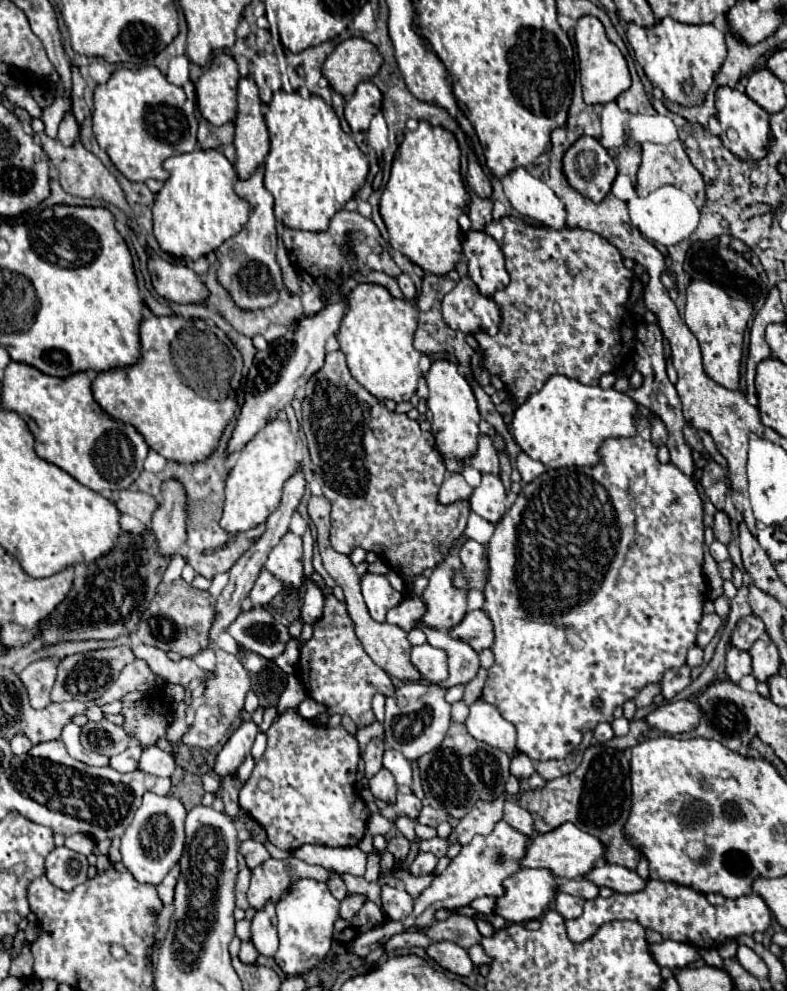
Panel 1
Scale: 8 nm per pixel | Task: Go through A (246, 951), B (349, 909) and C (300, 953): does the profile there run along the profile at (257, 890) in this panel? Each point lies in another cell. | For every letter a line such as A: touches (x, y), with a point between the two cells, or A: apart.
A: apart
B: apart
C: touches (297, 880)

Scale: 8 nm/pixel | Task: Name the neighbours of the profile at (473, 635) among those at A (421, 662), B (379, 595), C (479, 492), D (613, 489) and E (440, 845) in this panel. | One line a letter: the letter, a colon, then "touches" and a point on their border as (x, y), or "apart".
A: apart
B: apart
C: apart
D: touches (492, 624)
E: apart

